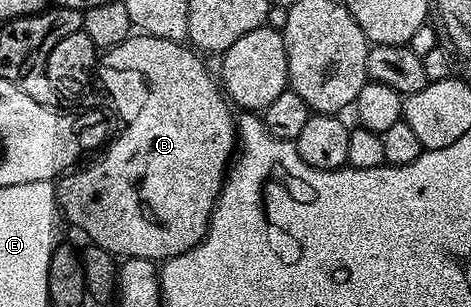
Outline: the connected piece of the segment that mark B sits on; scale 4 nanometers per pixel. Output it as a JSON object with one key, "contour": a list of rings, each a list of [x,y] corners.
{"contour":[[[132,34],[127,37],[125,42],[121,42],[115,48],[106,49],[102,53],[101,63],[97,68],[97,76],[103,79],[103,84],[111,88],[111,100],[115,103],[115,108],[123,112],[127,120],[127,129],[119,137],[112,139],[106,145],[103,157],[96,164],[91,164],[88,168],[83,168],[80,172],[71,170],[58,181],[57,191],[59,206],[62,215],[71,224],[83,228],[83,232],[88,236],[90,243],[97,248],[104,248],[110,252],[112,257],[126,258],[145,258],[162,262],[187,252],[191,248],[197,247],[204,236],[207,235],[207,227],[211,225],[211,211],[215,208],[215,200],[219,197],[219,189],[227,178],[229,171],[229,161],[232,159],[231,151],[237,148],[237,120],[233,113],[232,105],[229,103],[226,95],[221,91],[216,77],[207,73],[207,68],[203,65],[204,57],[196,49],[188,46],[186,43],[177,40],[166,40],[160,36],[149,36],[146,34]]]}

